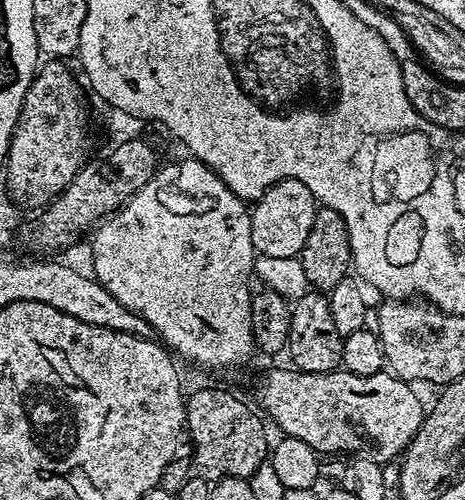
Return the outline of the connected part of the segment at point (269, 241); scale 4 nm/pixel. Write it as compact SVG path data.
M283 178L273 184L268 191L257 198L251 207L250 236L254 240L257 255L300 256L306 244L306 238L313 227L318 203L310 188L302 180Z

